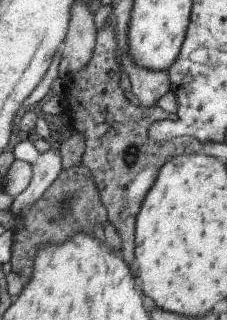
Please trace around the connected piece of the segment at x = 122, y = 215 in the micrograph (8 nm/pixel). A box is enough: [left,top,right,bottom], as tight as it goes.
[58,19,201,272]

